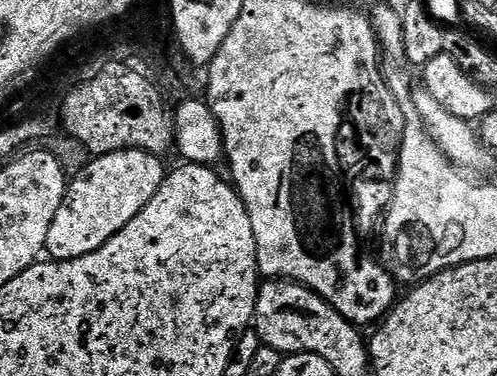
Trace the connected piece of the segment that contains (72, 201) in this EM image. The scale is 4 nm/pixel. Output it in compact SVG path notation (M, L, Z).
M115 151L109 155L97 155L78 174L71 176L68 191L64 195L62 205L54 217L54 225L50 225L50 233L46 233L44 250L47 258L52 261L76 259L86 253L94 253L110 237L114 237L123 227L130 225L138 213L158 193L166 174L161 156L153 155L150 151Z

